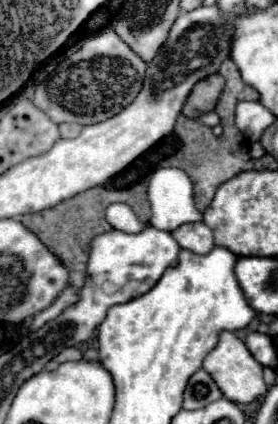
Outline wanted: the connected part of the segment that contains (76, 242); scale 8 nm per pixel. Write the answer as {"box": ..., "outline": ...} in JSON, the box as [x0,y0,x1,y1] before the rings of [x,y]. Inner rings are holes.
{"box":[21,179,149,287],"outline":[[[147,179],[139,181],[137,185],[129,187],[129,189],[105,189],[105,187],[93,187],[81,195],[75,195],[73,199],[67,199],[63,203],[59,203],[57,207],[39,211],[39,213],[29,213],[21,217],[21,223],[25,227],[29,227],[47,247],[49,251],[55,251],[59,255],[59,259],[69,267],[71,275],[69,275],[69,283],[75,287],[81,287],[81,283],[85,283],[85,267],[87,267],[87,245],[89,241],[99,235],[109,231],[109,223],[105,221],[105,209],[115,203],[115,201],[123,201],[127,203],[141,221],[147,221],[149,217],[149,205],[147,205]]]}

